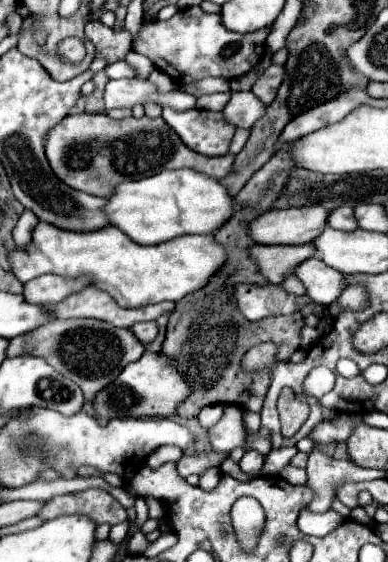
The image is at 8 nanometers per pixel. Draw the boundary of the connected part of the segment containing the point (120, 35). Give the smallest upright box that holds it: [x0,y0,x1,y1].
[85,20,131,64]

